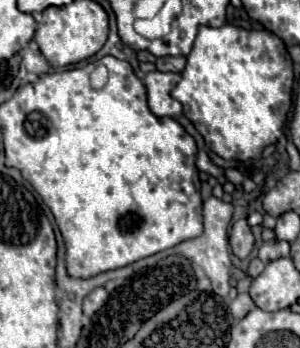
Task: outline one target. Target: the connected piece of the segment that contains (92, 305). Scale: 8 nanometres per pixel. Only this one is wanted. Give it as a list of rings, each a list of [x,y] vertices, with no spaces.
[[[97,287],[95,291],[91,291],[91,293],[85,297],[85,301],[83,301],[83,313],[85,313],[85,315],[97,313],[97,311],[105,305],[105,301],[107,301],[107,291],[105,291],[103,287]]]

